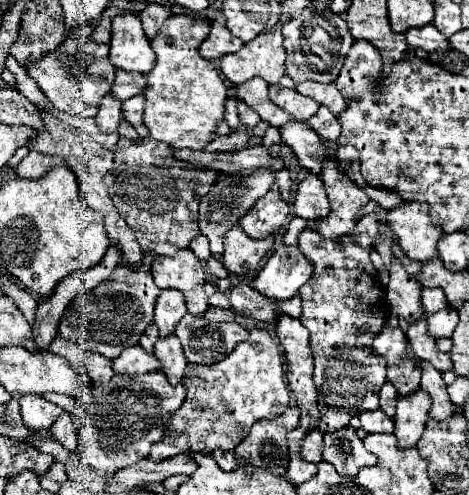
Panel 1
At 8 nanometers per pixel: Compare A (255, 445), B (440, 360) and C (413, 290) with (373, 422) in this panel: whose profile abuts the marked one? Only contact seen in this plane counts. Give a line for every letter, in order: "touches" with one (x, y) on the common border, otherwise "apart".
A: apart
B: apart
C: apart

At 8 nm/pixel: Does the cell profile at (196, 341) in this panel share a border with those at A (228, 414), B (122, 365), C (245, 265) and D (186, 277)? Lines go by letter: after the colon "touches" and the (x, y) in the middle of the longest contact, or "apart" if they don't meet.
A: touches (224, 357)
B: apart
C: apart
D: touches (195, 314)

